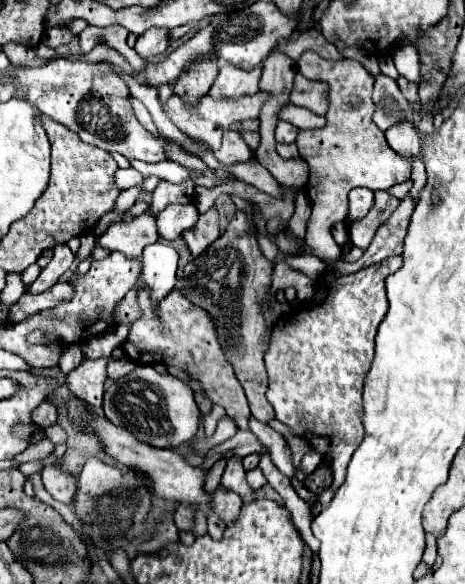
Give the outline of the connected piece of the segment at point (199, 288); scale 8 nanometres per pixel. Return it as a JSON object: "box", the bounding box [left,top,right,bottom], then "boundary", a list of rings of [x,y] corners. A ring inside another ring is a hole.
{"box":[175,211,283,423],"boundary":[[[237,211],[231,219],[225,233],[209,245],[209,249],[191,259],[181,279],[177,279],[175,289],[181,291],[189,301],[201,309],[205,309],[217,329],[217,339],[223,347],[227,361],[233,365],[239,383],[245,389],[251,415],[263,423],[275,417],[271,403],[265,397],[267,391],[267,371],[263,363],[263,355],[269,347],[269,337],[273,325],[283,315],[283,305],[279,301],[271,301],[271,277],[273,263],[267,261],[253,235],[255,217]],[[265,379],[265,383],[261,383]]]}

